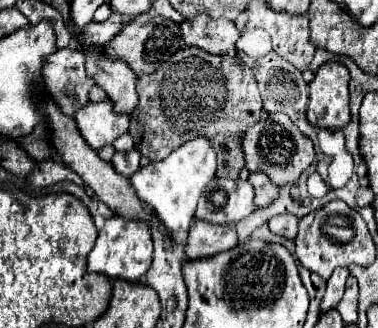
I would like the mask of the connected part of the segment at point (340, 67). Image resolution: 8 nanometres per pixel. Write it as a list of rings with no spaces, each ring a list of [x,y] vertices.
[[[323,63],[309,83],[307,119],[321,129],[343,129],[351,121],[349,69],[343,63]]]

